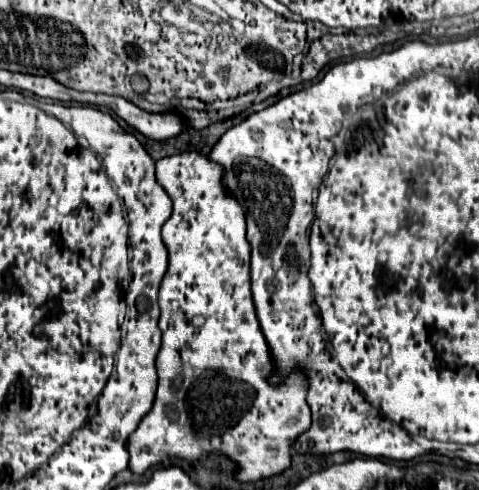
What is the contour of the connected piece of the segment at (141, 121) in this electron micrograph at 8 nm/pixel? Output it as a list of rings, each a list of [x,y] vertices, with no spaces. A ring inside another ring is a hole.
[[[103,96],[103,106],[111,108],[111,112],[115,112],[121,120],[125,120],[131,128],[135,128],[137,132],[153,140],[167,140],[183,132],[183,126],[181,126],[183,120],[175,112],[149,114],[119,96]]]

